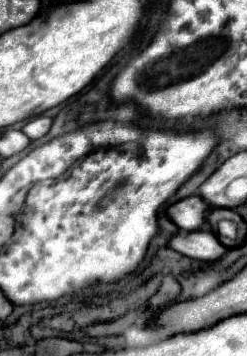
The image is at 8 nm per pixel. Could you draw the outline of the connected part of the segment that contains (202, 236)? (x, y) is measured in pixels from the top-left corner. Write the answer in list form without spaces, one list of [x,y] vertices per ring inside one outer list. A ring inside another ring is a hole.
[[[211,229],[201,231],[179,231],[171,239],[171,249],[179,251],[181,255],[187,255],[197,261],[217,261],[223,257],[229,249],[221,245],[221,241],[215,237]]]

